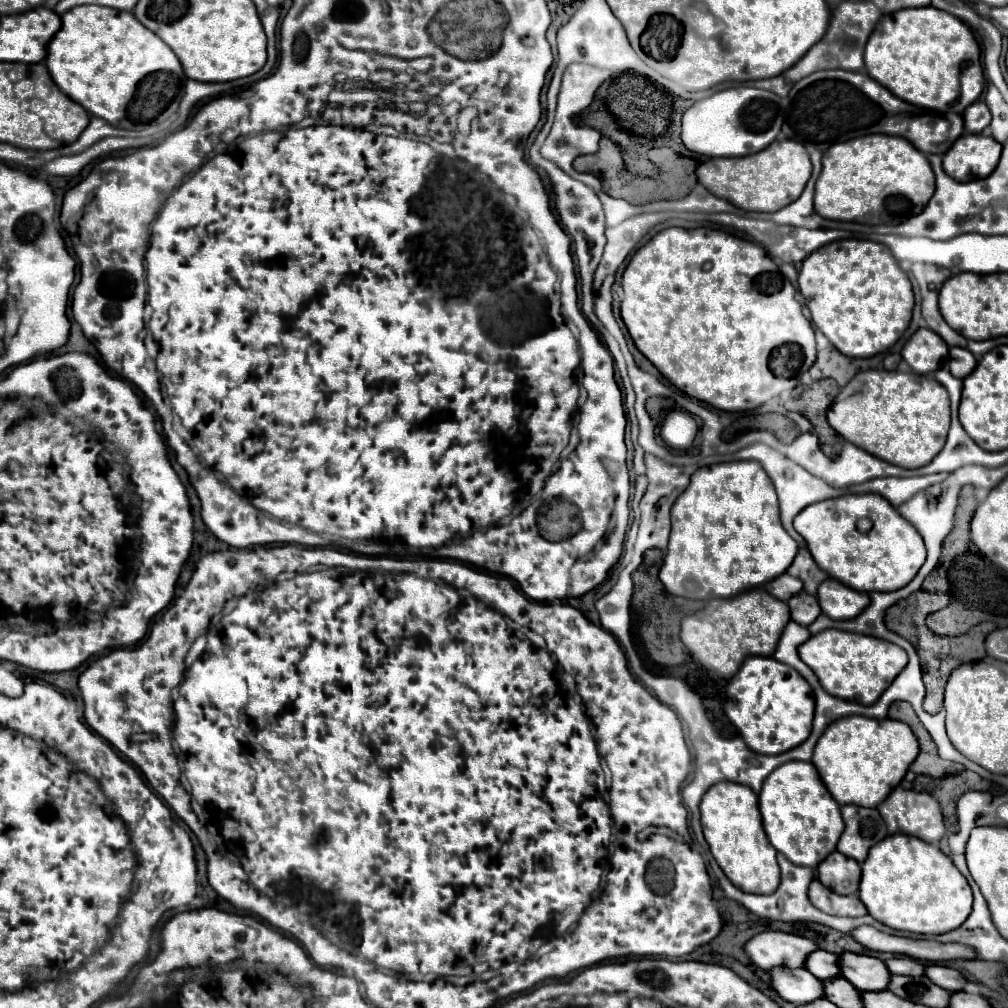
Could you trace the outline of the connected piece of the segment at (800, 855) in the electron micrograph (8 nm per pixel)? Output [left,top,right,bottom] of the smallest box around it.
[758,762,844,868]

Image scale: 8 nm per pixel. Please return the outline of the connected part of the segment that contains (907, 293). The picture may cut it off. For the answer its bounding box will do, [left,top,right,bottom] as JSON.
[798,240,914,358]

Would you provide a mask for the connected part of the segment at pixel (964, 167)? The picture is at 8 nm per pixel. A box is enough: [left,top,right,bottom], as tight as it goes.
[944,134,1002,182]

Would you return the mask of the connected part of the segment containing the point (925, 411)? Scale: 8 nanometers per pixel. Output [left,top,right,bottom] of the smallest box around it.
[828,372,950,468]

